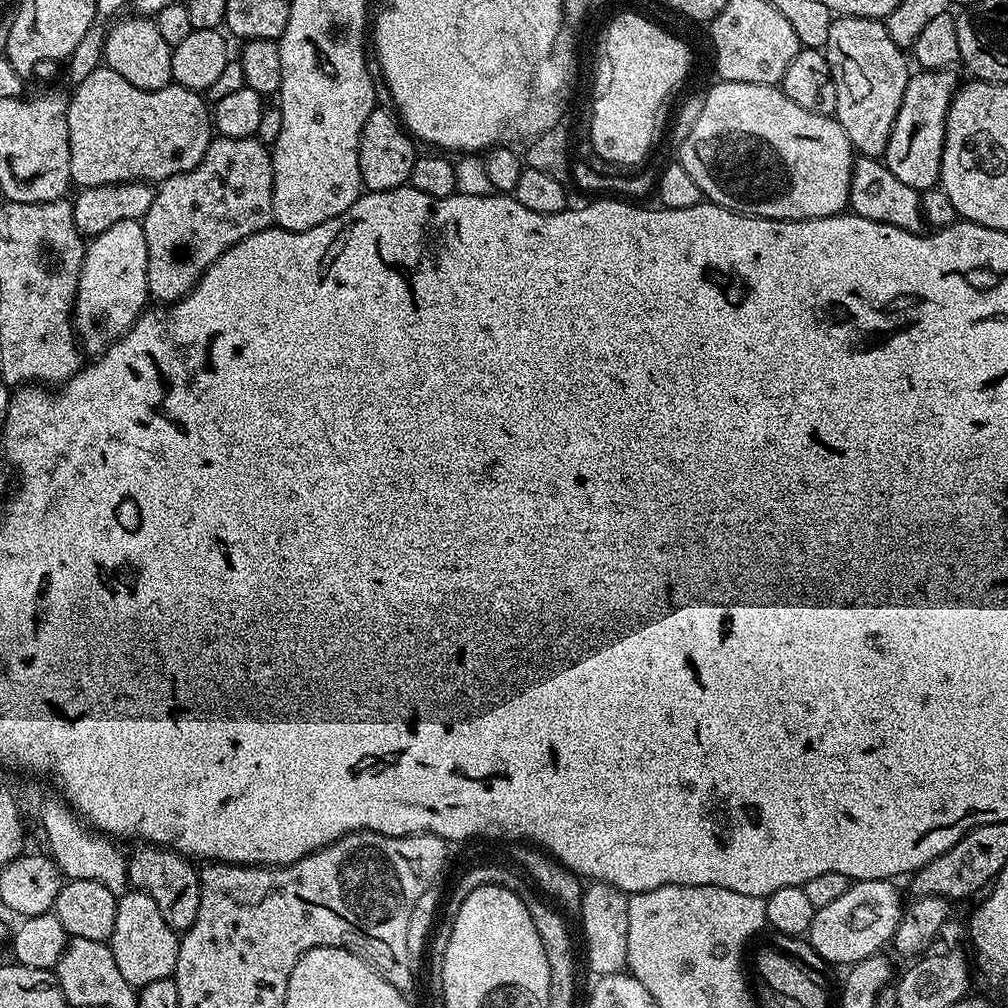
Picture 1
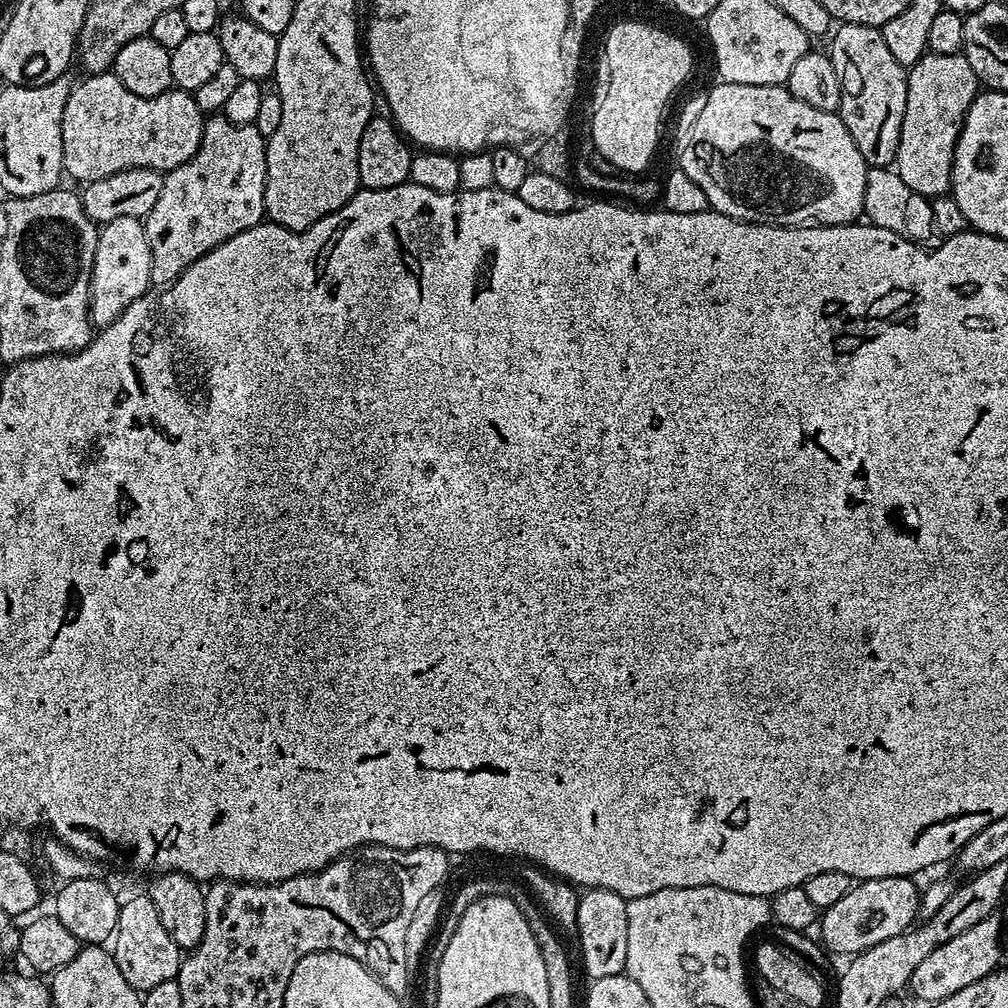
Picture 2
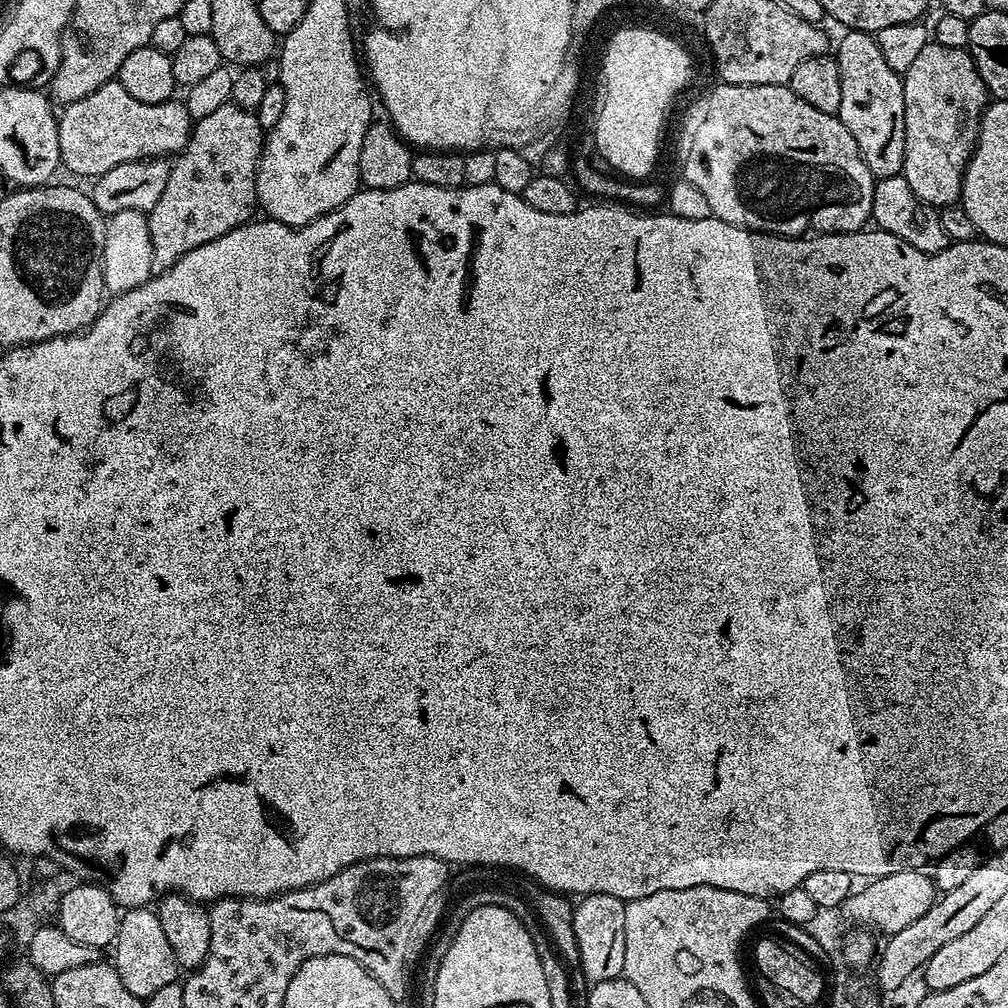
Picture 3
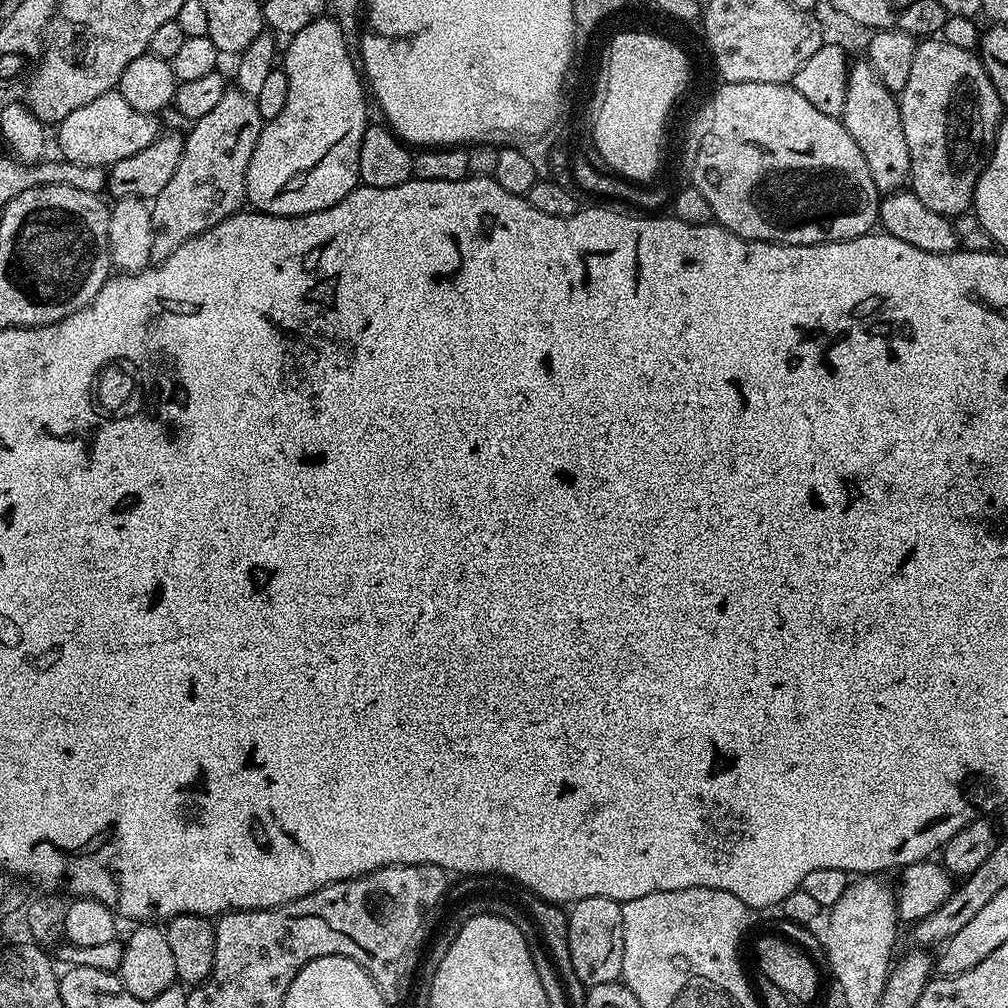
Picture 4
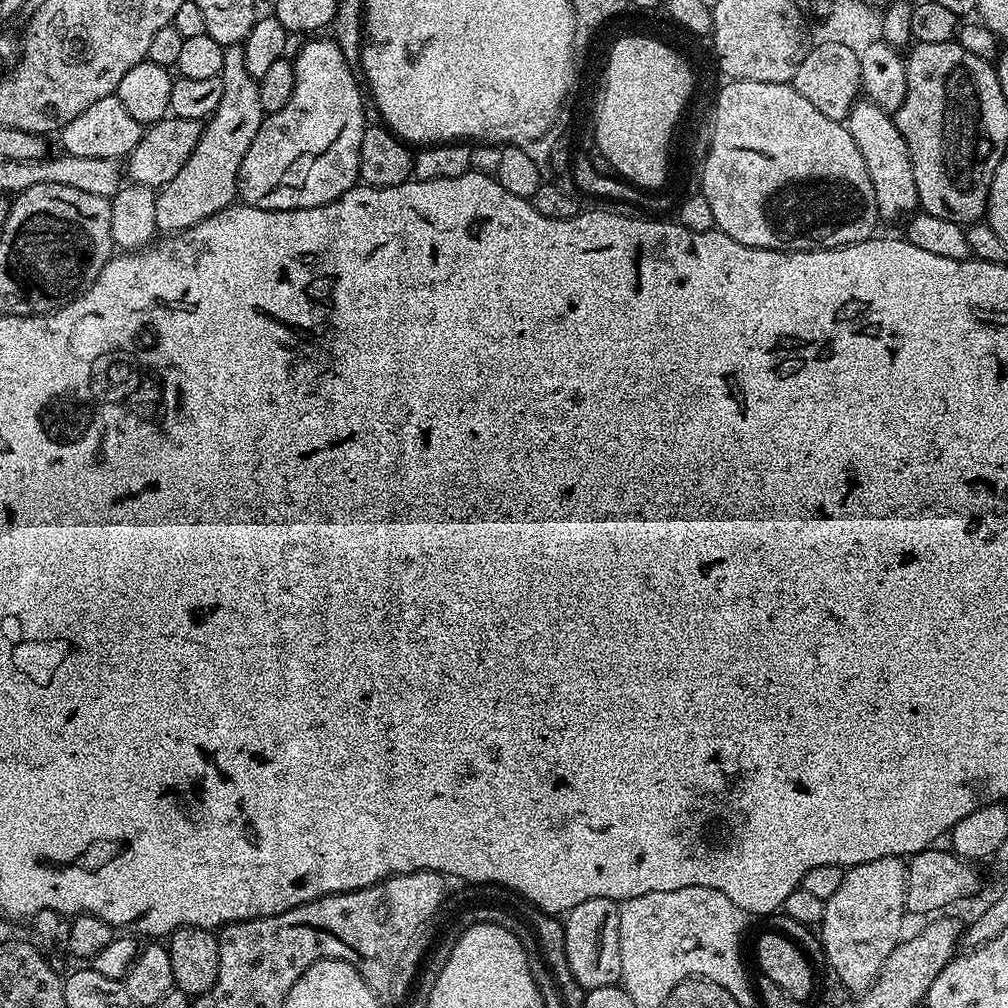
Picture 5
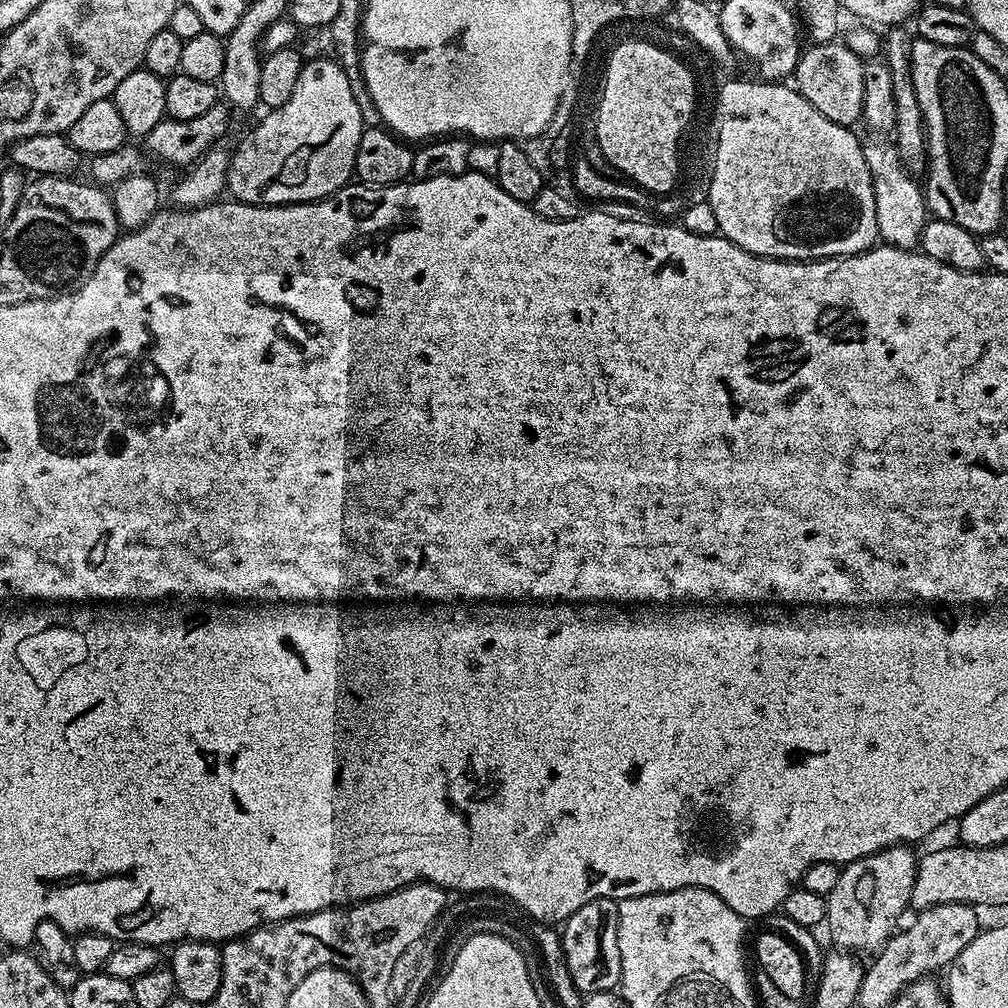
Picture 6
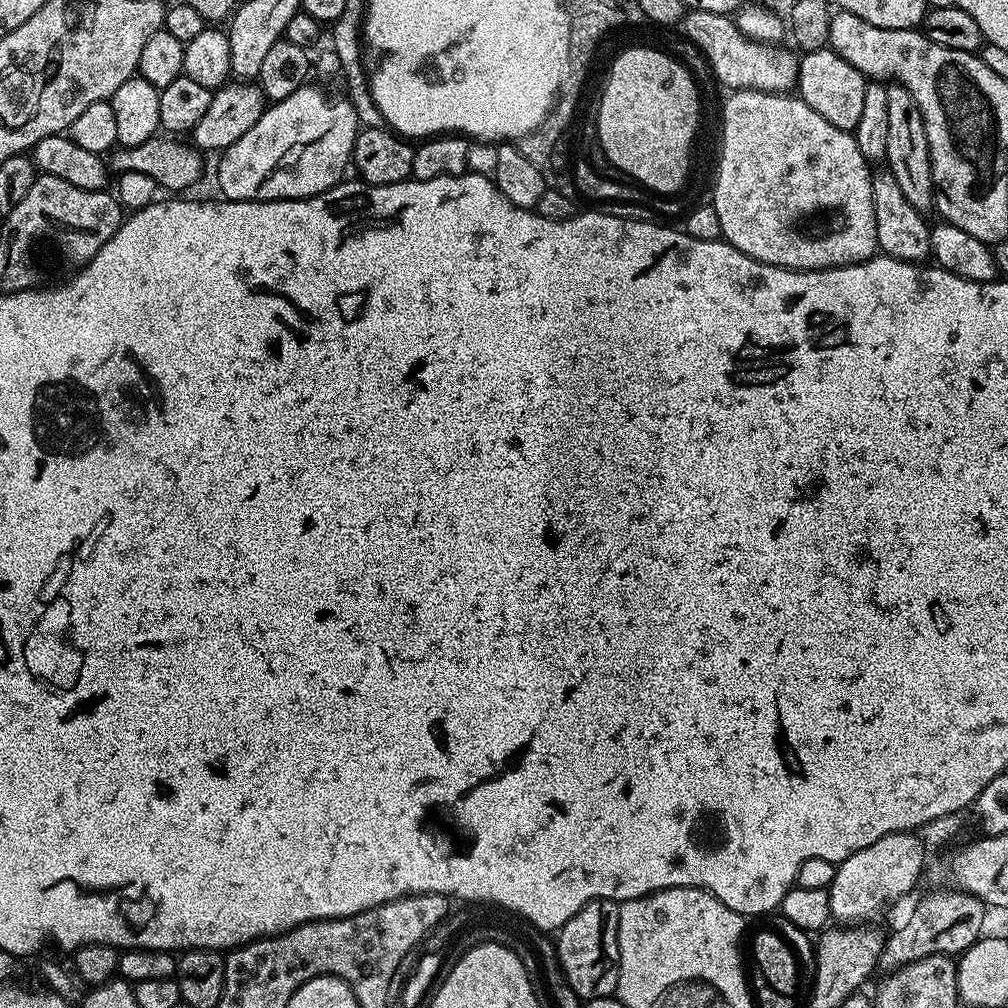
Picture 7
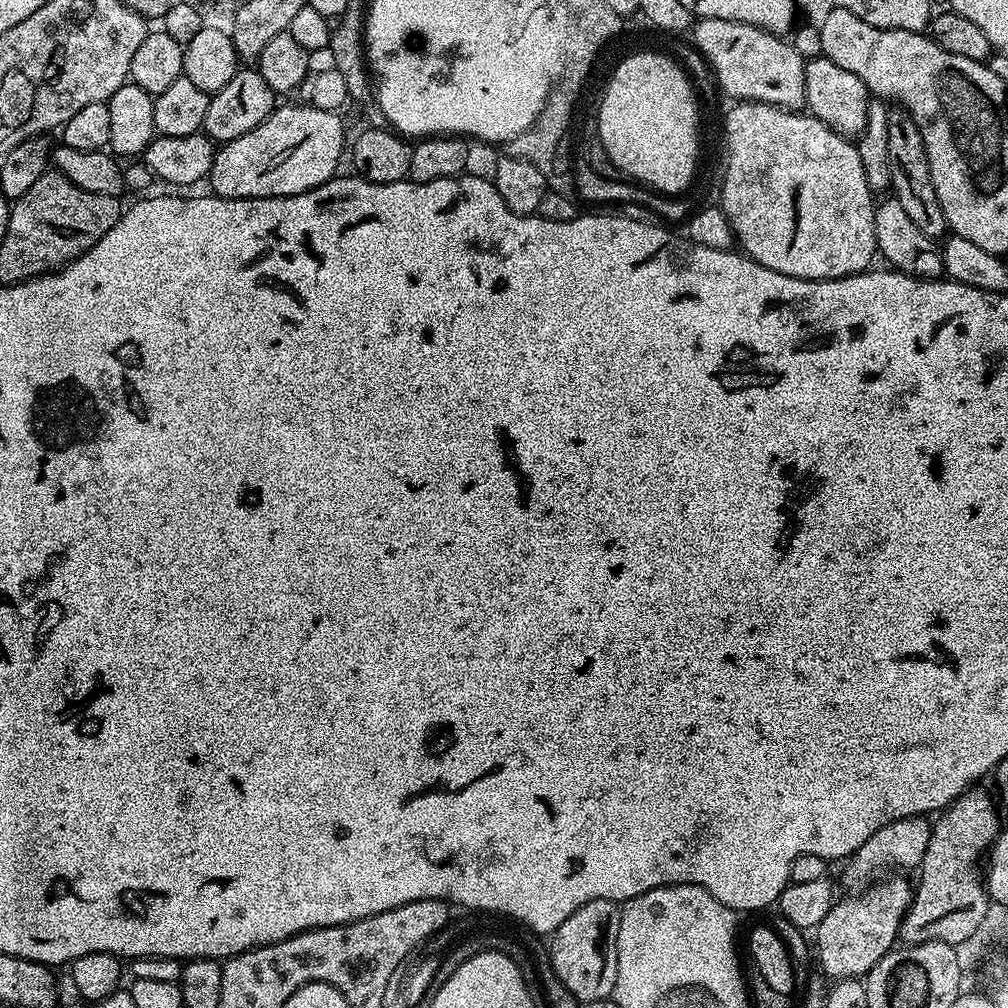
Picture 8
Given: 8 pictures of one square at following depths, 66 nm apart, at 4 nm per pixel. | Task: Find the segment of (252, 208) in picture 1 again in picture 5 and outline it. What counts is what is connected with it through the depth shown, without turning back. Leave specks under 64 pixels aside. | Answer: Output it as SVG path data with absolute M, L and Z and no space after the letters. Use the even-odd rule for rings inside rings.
M229 44L225 47L219 76L222 78L222 102L218 102L218 110L214 110L214 114L209 116L203 125L190 158L186 158L186 166L182 166L182 170L178 170L178 174L174 174L170 182L166 182L164 187L157 191L156 227L161 233L184 232L190 226L218 214L223 208L231 208L237 199L238 170L242 166L242 158L246 158L246 150L250 150L250 142L254 142L254 134L258 134L266 113L262 110L262 102L258 98L258 82L250 74L250 70L246 70L246 58L241 45Z

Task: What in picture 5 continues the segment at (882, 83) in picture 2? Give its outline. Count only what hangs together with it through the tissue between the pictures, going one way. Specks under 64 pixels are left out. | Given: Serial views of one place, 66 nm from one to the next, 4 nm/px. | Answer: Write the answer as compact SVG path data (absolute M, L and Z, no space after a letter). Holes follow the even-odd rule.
M861 98L850 110L846 127L850 138L854 138L854 146L858 146L858 154L862 154L862 162L866 162L866 174L870 174L872 187L871 199L876 200L877 210L888 220L915 213L920 199L918 186L914 186L914 166L908 153L908 143L902 138L895 119L880 111L871 100Z

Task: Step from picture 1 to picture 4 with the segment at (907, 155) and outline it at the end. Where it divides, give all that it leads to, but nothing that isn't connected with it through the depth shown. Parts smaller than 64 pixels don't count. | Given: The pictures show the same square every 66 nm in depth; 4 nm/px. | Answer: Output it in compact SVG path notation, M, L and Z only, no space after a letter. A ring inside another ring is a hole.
M942 38L921 39L916 46L910 79L898 94L898 99L902 130L910 150L911 192L939 216L955 218L965 215L972 207L976 183L996 142L1000 118L1006 112L1005 105L998 98L998 90L994 90L994 82L990 82L990 74L986 74L984 63L976 52L950 46L950 42Z

